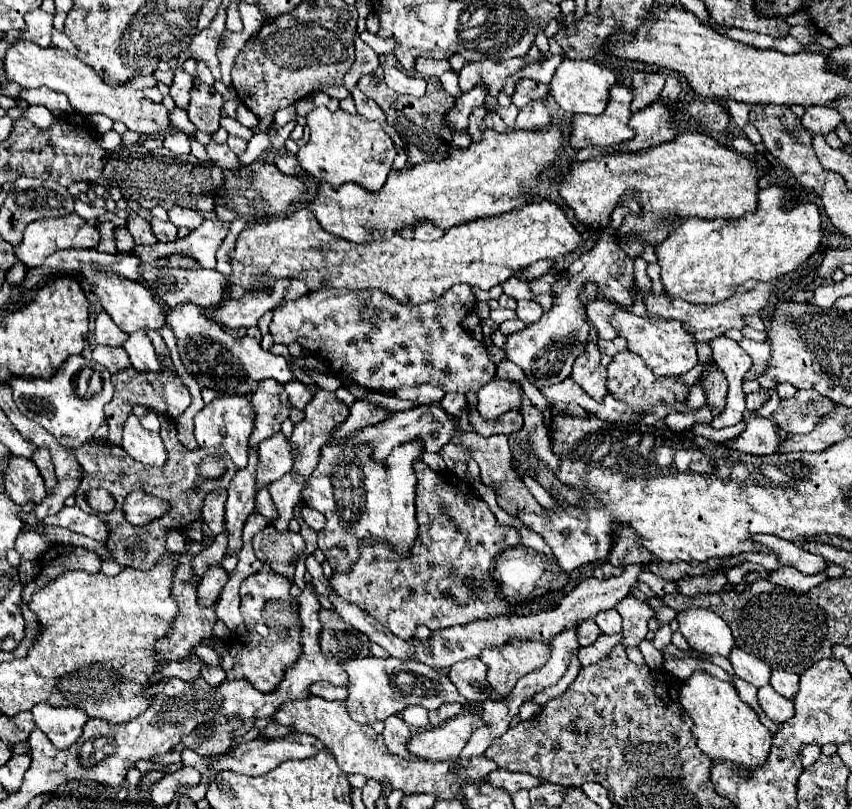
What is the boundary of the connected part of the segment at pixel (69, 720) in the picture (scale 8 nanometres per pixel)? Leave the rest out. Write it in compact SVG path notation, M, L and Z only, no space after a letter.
M38 704L34 710L36 726L48 736L48 740L56 748L72 746L84 728L84 710L66 708L66 706L50 706Z

